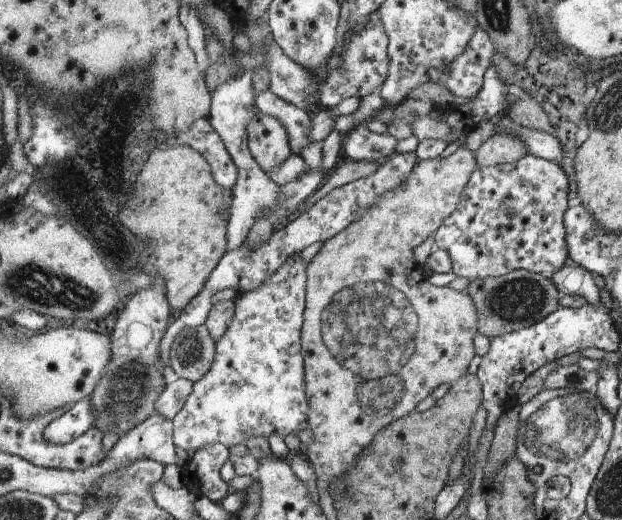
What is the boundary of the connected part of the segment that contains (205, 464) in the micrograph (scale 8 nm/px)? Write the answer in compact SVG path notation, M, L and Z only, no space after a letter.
M222 443L208 444L196 452L194 464L196 464L196 480L200 482L200 488L204 497L212 502L220 503L232 492L229 484L220 476L222 466L226 460L232 460L229 448Z

